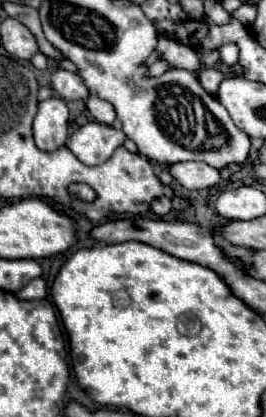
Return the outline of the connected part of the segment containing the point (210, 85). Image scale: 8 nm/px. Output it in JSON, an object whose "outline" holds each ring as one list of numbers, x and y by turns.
{"outline":[[208,69,208,71,204,71,204,73,200,75,200,83,202,83,202,87,204,87,212,97,216,97,222,79,228,79,228,77,238,77,238,73,222,73,222,71,218,71,218,69]]}

